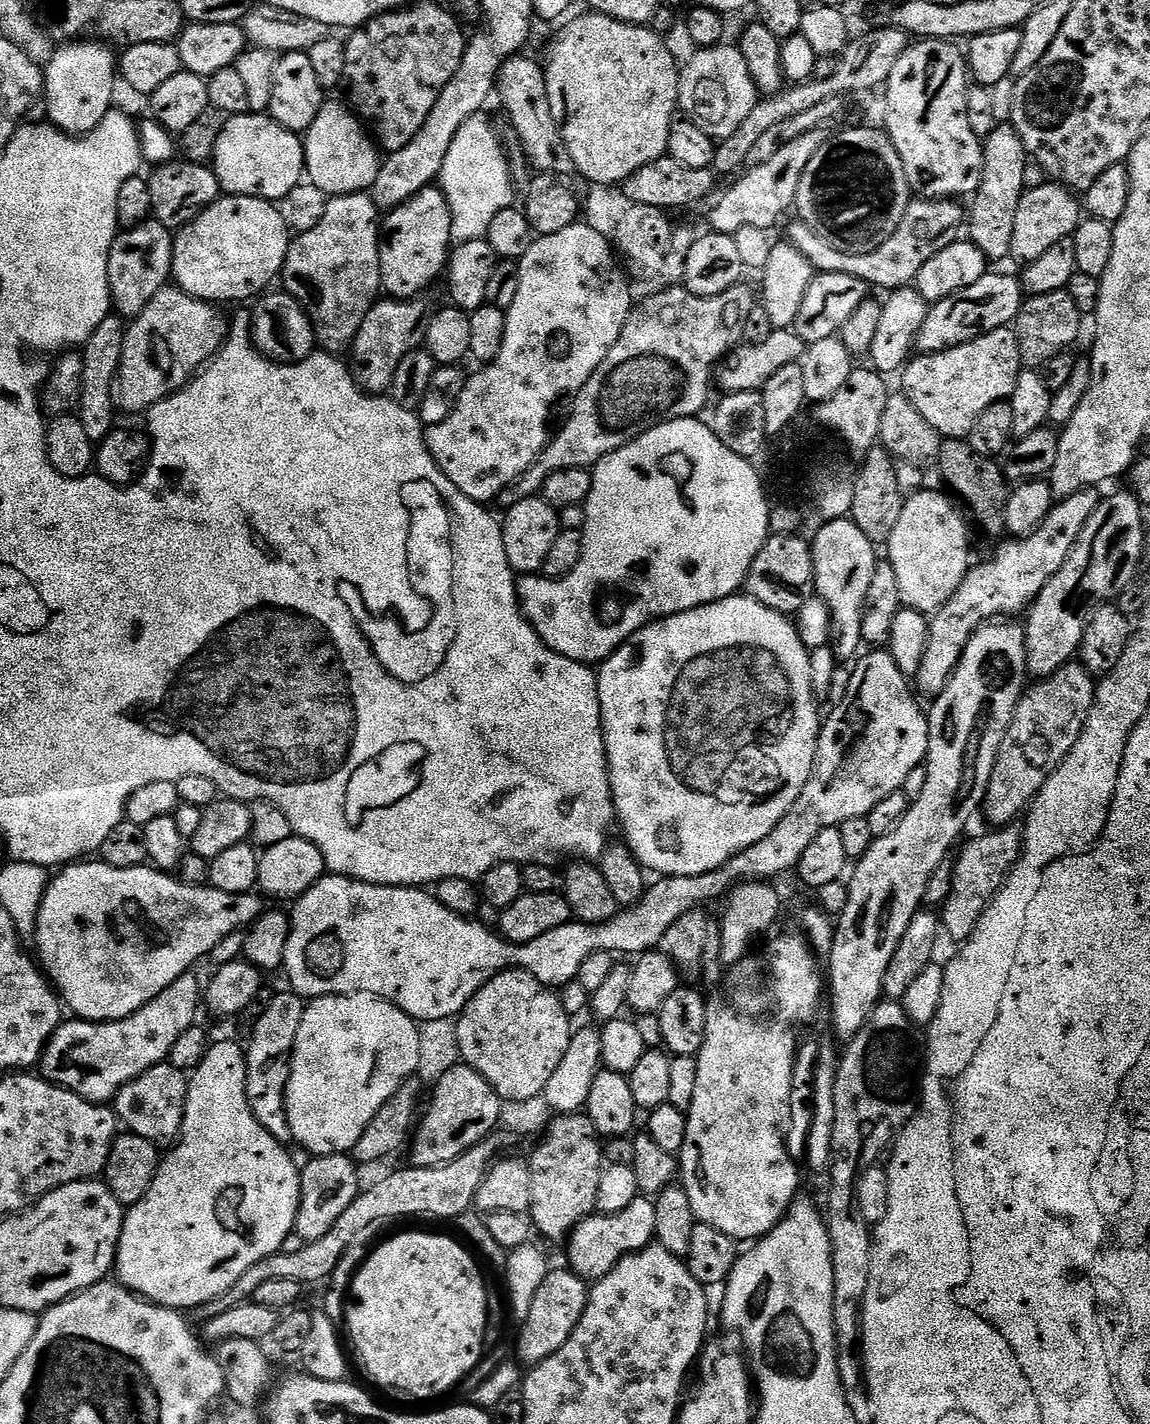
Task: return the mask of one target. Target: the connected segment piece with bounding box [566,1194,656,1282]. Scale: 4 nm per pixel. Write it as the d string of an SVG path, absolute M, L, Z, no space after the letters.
M647 1195L637 1196L626 1210L614 1214L593 1214L585 1218L577 1228L572 1230L566 1241L568 1260L571 1271L581 1276L585 1282L601 1280L622 1258L642 1250L647 1244L656 1240L656 1223L654 1222L655 1203Z

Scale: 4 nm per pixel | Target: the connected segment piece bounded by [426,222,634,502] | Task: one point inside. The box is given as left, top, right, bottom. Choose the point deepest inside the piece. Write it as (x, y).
(574, 298)

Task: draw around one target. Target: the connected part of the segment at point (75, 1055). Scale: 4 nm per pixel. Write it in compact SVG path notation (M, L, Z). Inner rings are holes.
M196 974L179 976L149 1004L121 1020L65 1019L45 1046L39 1071L45 1080L60 1088L68 1088L96 1104L108 1104L115 1101L126 1082L167 1061L174 1042L197 1023L199 1012L202 1012L202 980L200 984Z

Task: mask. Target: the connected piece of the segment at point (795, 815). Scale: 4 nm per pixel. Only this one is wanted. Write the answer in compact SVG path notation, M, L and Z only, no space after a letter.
M868 650L868 653L866 652L855 661L854 667L852 668L852 677L850 678L848 689L842 698L842 702L835 705L831 709L832 713L829 716L827 713L826 719L823 721L820 737L816 743L816 764L812 768L812 777L806 782L802 794L798 794L794 806L790 806L790 810L786 810L786 814L780 819L778 826L774 826L774 830L770 830L770 834L766 834L766 838L762 838L762 842L754 842L754 846L742 850L737 856L726 861L718 870L707 872L706 874L698 874L697 876L665 876L657 879L657 884L655 881L635 906L617 911L614 918L610 918L601 924L570 922L566 926L558 926L558 930L550 930L547 934L542 934L542 938L534 938L534 942L530 942L529 944L512 944L510 941L497 935L493 929L492 933L486 925L479 924L479 919L465 918L454 914L450 910L446 910L446 906L442 906L442 902L438 902L435 895L424 888L399 888L398 886L367 884L361 880L352 880L349 876L328 874L325 875L323 880L319 880L307 894L295 901L293 908L296 909L291 909L290 912L292 929L290 930L290 942L286 942L286 958L284 959L283 971L285 973L288 972L288 980L292 983L289 984L291 991L305 998L367 994L378 996L381 1000L390 1001L394 1007L400 1008L407 1016L411 1016L417 1022L438 1019L452 1020L453 1018L459 1017L460 1013L464 1011L465 1006L470 1002L470 998L474 998L474 994L478 994L478 990L482 990L482 986L486 986L486 982L490 982L499 972L523 970L530 973L539 984L544 984L553 990L559 990L565 984L569 984L571 980L579 977L580 971L582 970L582 962L586 962L586 958L590 958L590 954L594 954L595 952L621 954L620 952L625 952L626 955L632 956L631 958L636 958L643 953L659 949L663 942L663 936L667 934L670 926L673 926L678 918L682 918L684 914L688 914L696 909L703 909L705 906L708 906L711 900L716 900L721 895L720 900L725 893L735 888L741 881L768 882L774 878L771 876L780 876L783 872L788 871L791 873L797 867L797 864L802 858L802 854L806 854L806 846L810 846L810 842L814 842L814 838L818 838L818 834L821 834L827 828L835 828L850 818L867 816L870 810L874 810L874 806L878 806L878 802L882 802L882 798L886 798L886 794L894 794L895 792L901 791L910 772L915 767L923 765L927 761L928 718L925 709L923 707L920 709L919 702L921 703L921 701L918 699L909 677L904 676L902 670L898 670L898 666L894 662L891 652L887 650Z

